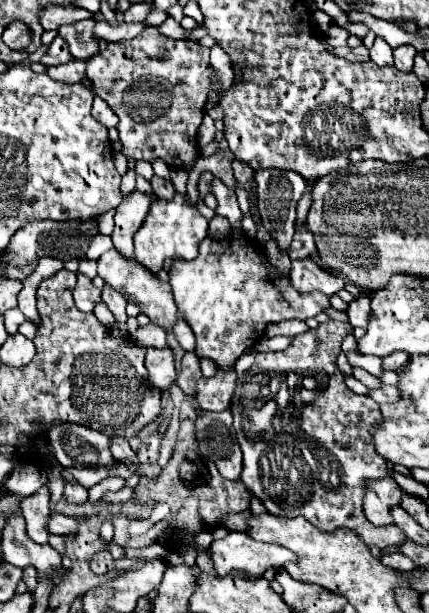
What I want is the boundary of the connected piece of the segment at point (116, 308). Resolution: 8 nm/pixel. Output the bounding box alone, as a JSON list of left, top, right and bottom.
[102,286,126,322]

